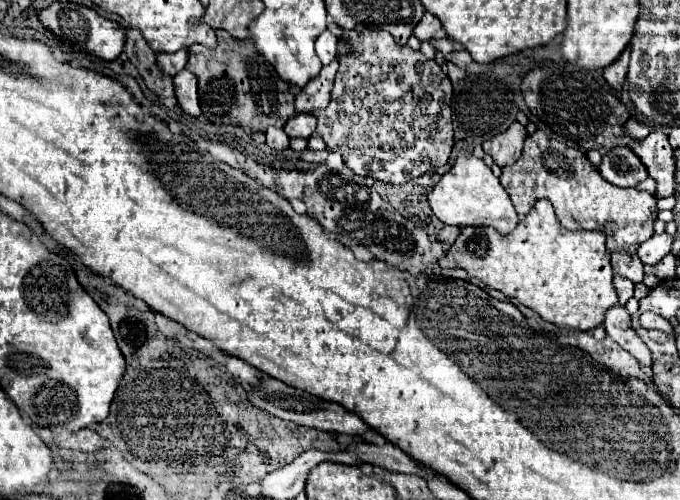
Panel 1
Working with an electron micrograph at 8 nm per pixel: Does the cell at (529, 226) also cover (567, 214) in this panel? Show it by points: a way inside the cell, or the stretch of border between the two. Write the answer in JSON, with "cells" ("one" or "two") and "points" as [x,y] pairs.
{"cells":"two","points":[[520,217],[525,217],[538,201],[547,199],[554,206],[558,221],[560,221],[563,228],[569,231],[603,231]]}

